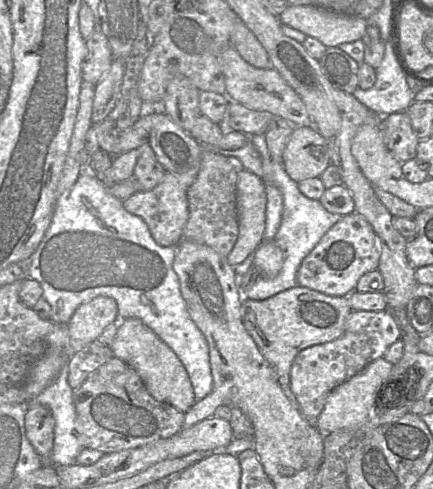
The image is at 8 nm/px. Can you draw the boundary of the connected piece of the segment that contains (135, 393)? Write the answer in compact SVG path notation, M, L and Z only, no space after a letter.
M115 356L93 371L79 388L73 389L73 400L80 442L103 453L134 449L170 438L184 424L184 412L156 400L137 371Z

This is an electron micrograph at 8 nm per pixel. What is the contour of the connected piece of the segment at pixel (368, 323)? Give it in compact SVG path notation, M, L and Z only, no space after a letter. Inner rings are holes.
M389 309L382 311L352 310L339 338L301 350L292 362L291 389L301 413L307 419L315 421L321 414L326 399L333 389L361 372L376 359L383 357L389 346L399 339L401 339L401 332Z

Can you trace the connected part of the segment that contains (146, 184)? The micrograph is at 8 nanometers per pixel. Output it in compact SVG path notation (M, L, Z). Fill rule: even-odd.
M149 142L143 143L138 150L139 157L134 168L133 179L138 184L139 191L149 191L162 181L166 171L157 160Z

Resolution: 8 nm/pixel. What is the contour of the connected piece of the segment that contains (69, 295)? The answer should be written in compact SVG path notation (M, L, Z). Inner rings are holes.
M83 171L76 183L57 200L54 214L42 241L26 263L27 277L39 282L43 297L51 306L50 320L68 324L76 309L97 296L107 296L117 302L118 317L139 318L166 343L184 365L191 381L196 401L212 390L209 347L195 322L191 319L173 269L176 248L155 242L145 221L129 213L122 200L113 196L93 174Z

